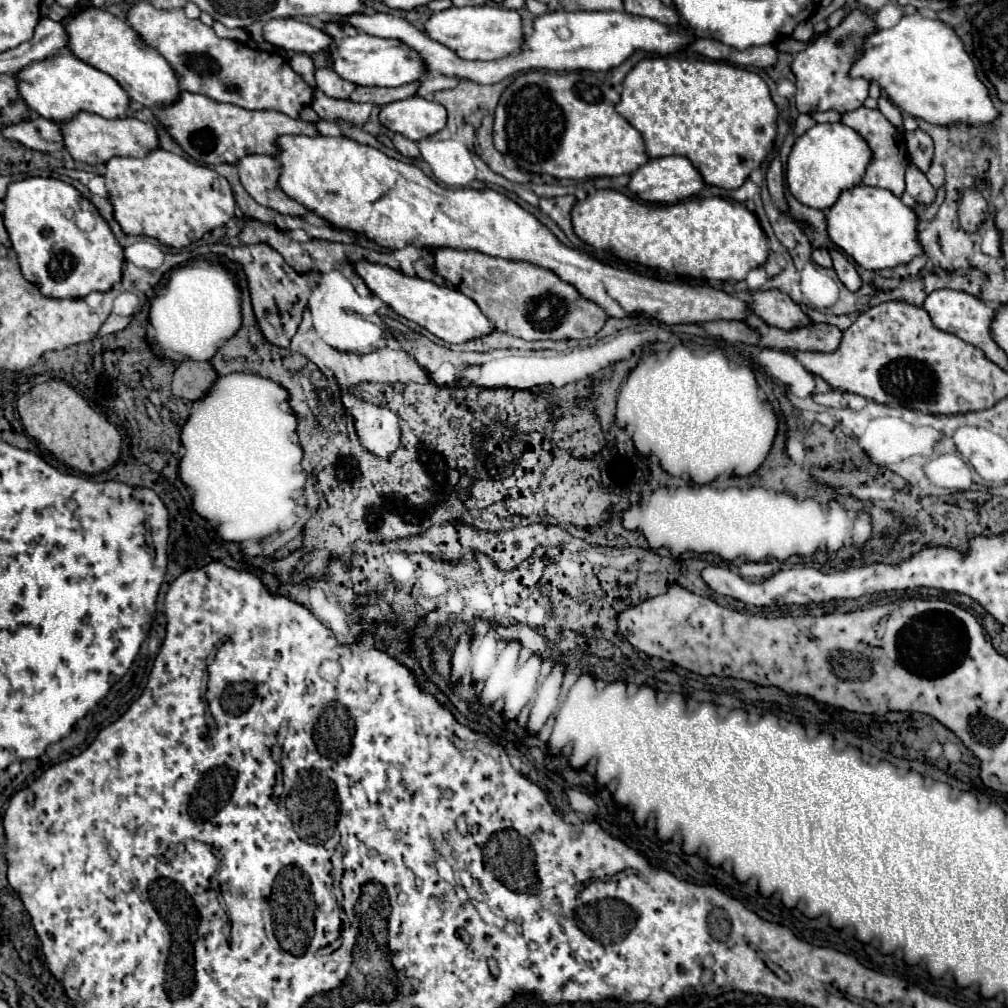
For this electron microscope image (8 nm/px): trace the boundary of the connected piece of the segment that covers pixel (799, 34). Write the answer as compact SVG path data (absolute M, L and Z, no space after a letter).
M804 21L804 23L800 23L796 29L794 29L794 33L792 33L792 37L796 39L796 41L810 41L810 37L814 35L814 29L812 29L812 23L810 21Z

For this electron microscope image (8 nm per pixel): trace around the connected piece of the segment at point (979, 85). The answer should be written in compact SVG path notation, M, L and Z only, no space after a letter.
M920 13L904 15L898 25L890 29L880 29L872 37L868 37L862 59L856 61L856 65L852 67L852 77L878 81L900 111L916 119L924 119L926 123L932 125L952 125L952 123L990 125L998 117L998 109L990 99L988 87L980 81L976 65L968 55L968 51L964 49L960 37L954 33L952 27L944 25L940 19L926 19Z

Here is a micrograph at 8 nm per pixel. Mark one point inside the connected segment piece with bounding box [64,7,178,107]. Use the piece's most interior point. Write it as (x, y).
(95, 36)

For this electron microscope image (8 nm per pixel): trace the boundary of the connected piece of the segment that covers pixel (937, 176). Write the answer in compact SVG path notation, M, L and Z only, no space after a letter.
M932 163L932 167L928 169L926 177L928 177L928 181L930 181L936 189L942 187L942 185L944 185L944 167L938 165L938 163Z

